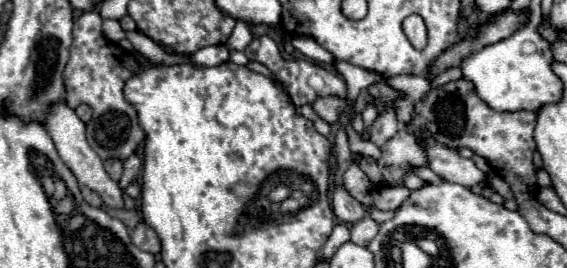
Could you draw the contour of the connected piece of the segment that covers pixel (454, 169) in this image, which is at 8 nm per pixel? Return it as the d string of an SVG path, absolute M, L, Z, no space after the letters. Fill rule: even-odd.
M430 138L424 140L424 146L428 148L430 168L436 174L440 174L446 182L462 184L466 188L476 186L476 184L484 184L486 188L490 188L488 176L482 170L478 170L472 160L458 156L458 152L452 152L450 148L444 148L436 142L432 142Z

